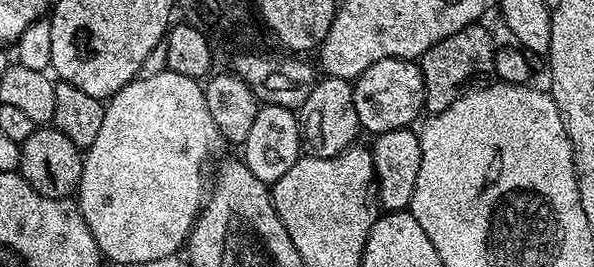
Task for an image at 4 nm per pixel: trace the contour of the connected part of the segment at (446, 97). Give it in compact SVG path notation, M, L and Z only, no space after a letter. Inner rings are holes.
M480 23L469 24L463 30L435 42L435 46L431 46L431 50L419 58L419 67L425 79L426 113L436 114L447 110L447 106L465 95L470 85L477 82L472 80L485 75L488 77L492 73L495 43L489 37L488 30L481 27Z

